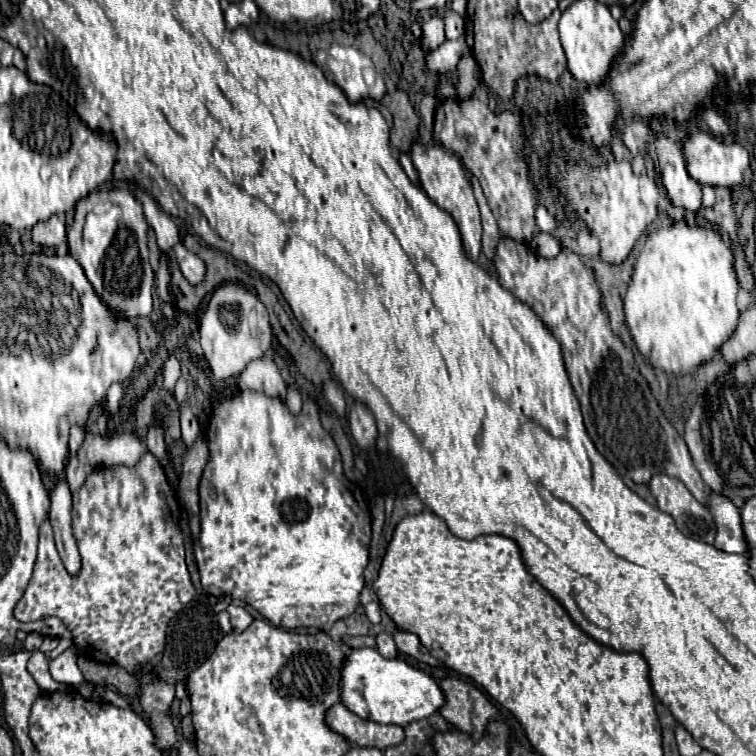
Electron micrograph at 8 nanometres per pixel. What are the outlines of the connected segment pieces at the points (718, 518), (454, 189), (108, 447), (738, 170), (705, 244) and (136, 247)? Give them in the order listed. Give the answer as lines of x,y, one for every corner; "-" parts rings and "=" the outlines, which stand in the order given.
708,492
708,510
716,522
716,540
714,546
732,552
732,554
746,554
748,544
744,540
742,524
740,524
740,510
734,506
730,498
720,492
=
418,142
412,144
410,158
412,158
412,164
414,164
416,172
418,172
422,190
430,196
432,202
436,202
442,210
446,210
446,212
452,214
452,218
456,220
456,224
460,228
466,256
472,262
478,262
478,256
480,256
480,236
482,236
480,212
478,212
476,198
472,194
470,178
468,178
468,174
464,170
460,158
442,146
424,146
424,144
418,144
=
122,432
112,440
104,440
96,434
86,434
80,452
70,456
66,462
66,482
70,490
76,492
84,484
88,472
94,470
94,466
134,466
144,452
146,444
134,432
=
702,130
692,132
688,142
684,144
684,158
686,160
686,170
688,174
698,182
698,184
708,184
708,186
720,186
720,188
740,188
744,182
744,172
750,168
750,154
744,146
740,144
726,144
720,142
716,136
706,134
=
674,222
670,228
650,232
644,248
640,250
632,282
624,296
626,324
638,350
652,366
676,376
690,374
700,364
712,360
716,350
734,334
740,318
736,296
738,278
734,270
734,256
722,234
712,228
=
126,188
94,190
76,204
74,222
68,230
70,252
116,320
146,318
152,312
154,272
148,262
146,232
148,224
142,206

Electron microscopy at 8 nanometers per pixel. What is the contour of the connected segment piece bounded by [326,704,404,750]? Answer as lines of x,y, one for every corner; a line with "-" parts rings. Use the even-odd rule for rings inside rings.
336,704
328,710
326,722
332,730
340,732
348,742
356,746
376,746
386,750
388,746
396,746
404,740
404,730
400,726
384,726
372,720
364,720
350,712
344,704

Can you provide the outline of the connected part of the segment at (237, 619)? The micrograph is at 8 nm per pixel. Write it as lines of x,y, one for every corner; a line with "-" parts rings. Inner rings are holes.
230,604
228,606
228,614
230,614
230,622
232,622
232,630
234,632
244,632
252,624
252,616
240,606

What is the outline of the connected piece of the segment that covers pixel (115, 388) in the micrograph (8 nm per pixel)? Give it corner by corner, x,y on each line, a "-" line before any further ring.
113,383
108,392
106,394
106,398
108,398
108,412
110,414
114,414
116,410
118,410
118,406
120,406
120,400
123,398
123,388
119,383

